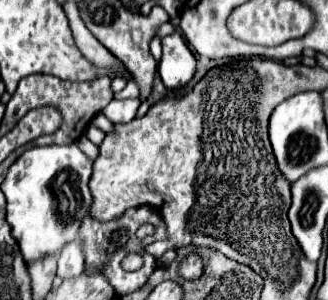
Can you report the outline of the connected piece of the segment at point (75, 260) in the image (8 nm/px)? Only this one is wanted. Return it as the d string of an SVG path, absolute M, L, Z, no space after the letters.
M77 238L77 240L69 242L69 244L61 250L57 276L59 276L61 280L67 280L67 278L79 276L83 270L85 270L83 252L81 252L81 242L79 242L79 238Z

